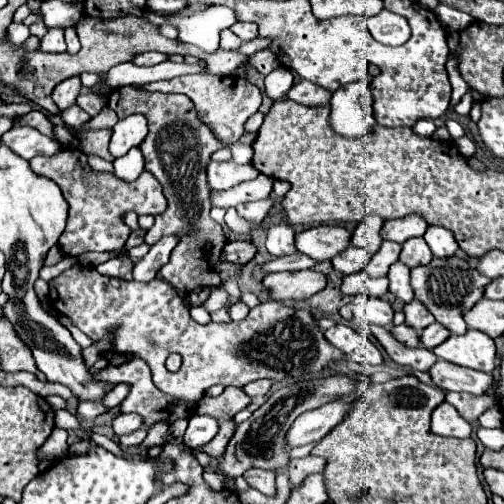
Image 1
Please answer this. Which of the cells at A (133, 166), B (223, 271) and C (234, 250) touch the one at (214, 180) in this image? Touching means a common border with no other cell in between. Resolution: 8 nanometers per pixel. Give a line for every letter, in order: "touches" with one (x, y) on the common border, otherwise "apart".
A: apart
B: touches (206, 174)
C: apart

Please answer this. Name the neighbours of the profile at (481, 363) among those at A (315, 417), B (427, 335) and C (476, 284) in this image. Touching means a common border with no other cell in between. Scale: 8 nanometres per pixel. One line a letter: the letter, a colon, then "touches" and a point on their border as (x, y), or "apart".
A: apart
B: touches (441, 342)
C: touches (459, 334)

